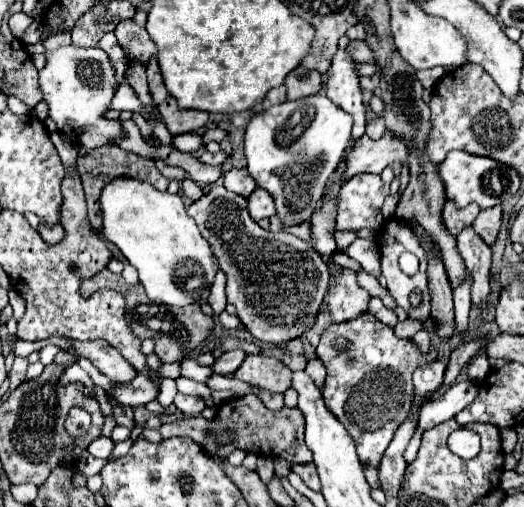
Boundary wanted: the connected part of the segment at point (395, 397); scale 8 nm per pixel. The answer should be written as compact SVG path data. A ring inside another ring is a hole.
M366 312L354 320L330 324L322 332L316 354L328 370L324 388L324 402L328 410L344 424L356 442L360 460L378 466L384 450L392 440L392 434L410 412L414 400L412 374L416 368L438 360L436 348L430 348L426 354L418 352L418 346L412 340L398 338L390 326L382 324L376 316ZM338 338L348 342L344 352L340 352L340 348L334 344ZM348 356L354 358L352 366L346 362Z

